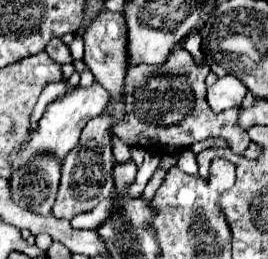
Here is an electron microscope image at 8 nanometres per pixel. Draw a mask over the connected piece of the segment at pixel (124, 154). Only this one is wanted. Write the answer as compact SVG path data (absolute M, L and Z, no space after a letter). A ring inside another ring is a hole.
M112 135L112 153L118 163L124 163L130 159L130 147L124 145L116 135Z

